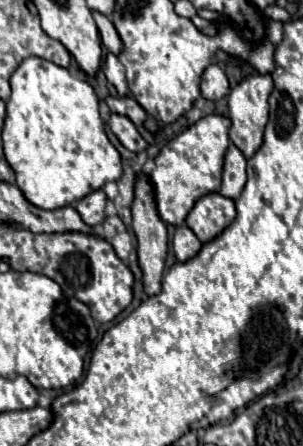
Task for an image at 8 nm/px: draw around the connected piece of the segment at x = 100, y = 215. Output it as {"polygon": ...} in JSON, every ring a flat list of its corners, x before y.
{"polygon":[[102,189,98,191,92,191,90,195,86,195,84,199,80,199,74,207,76,211,80,213,82,221,90,227,96,227,100,225,104,219,106,219,106,213,104,213,104,207,106,207,106,195]]}

